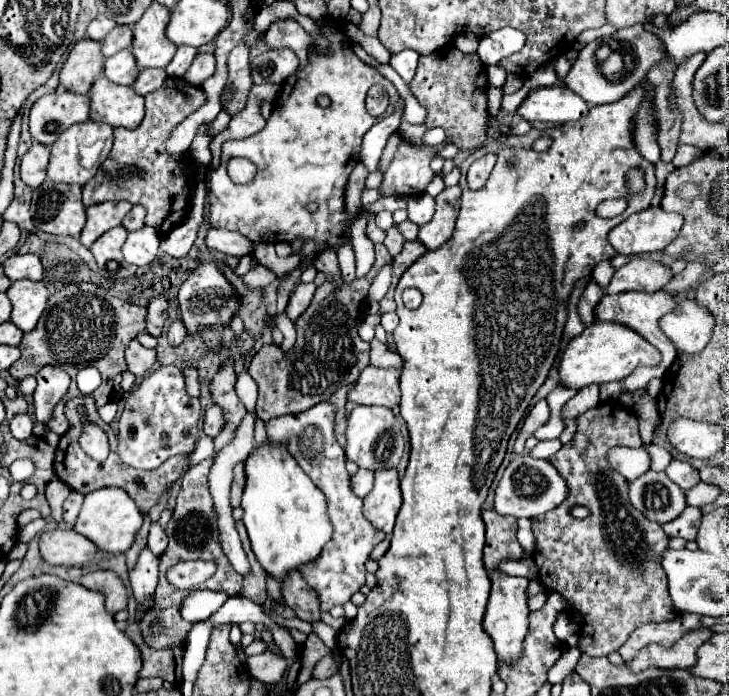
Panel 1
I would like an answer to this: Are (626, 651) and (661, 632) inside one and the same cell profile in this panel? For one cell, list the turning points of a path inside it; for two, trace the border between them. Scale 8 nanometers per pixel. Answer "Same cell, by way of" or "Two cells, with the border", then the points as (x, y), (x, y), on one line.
Same cell, by way of (642, 641)

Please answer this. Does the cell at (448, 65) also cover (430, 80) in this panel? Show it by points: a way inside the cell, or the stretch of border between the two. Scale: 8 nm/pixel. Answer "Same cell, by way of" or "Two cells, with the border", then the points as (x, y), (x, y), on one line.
Same cell, by way of (437, 74)

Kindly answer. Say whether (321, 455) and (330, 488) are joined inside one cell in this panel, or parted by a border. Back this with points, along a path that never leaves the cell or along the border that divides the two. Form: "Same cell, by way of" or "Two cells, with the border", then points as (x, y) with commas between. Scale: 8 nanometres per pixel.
Same cell, by way of (327, 472)

